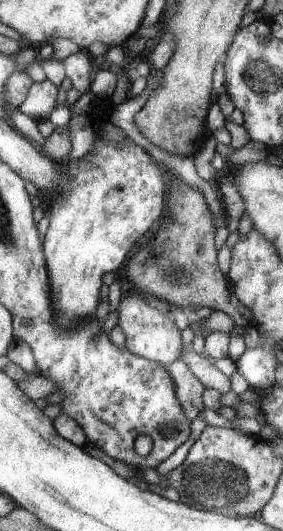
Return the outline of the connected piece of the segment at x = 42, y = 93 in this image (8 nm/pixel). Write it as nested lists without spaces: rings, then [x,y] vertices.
[[[49,80],[33,83],[29,89],[28,96],[18,106],[21,112],[33,117],[36,122],[49,119],[50,112],[57,104],[57,86]]]

